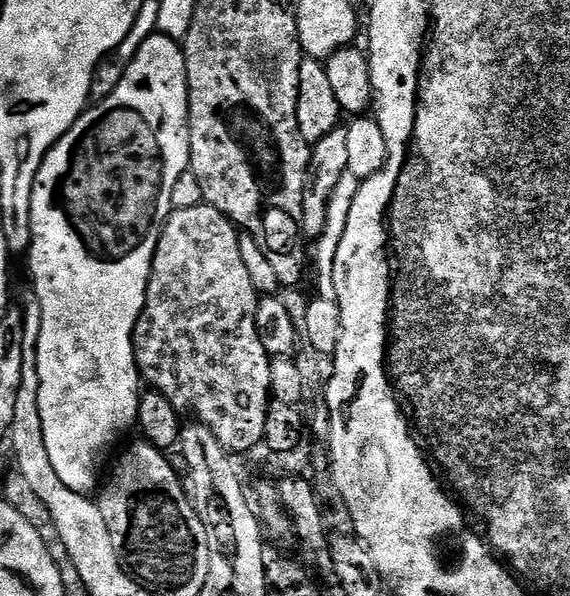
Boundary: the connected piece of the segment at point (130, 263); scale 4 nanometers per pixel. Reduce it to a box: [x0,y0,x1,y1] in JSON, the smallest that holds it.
[27,33,191,497]

